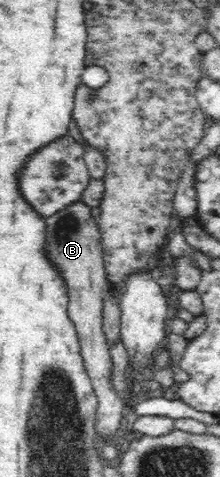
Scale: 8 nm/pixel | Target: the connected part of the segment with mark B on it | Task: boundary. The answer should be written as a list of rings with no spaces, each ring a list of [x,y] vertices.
[[[83,200],[75,201],[61,212],[54,213],[45,220],[45,256],[67,288],[68,317],[77,330],[84,368],[96,394],[97,435],[111,437],[117,433],[121,419],[124,419],[125,407],[115,391],[113,358],[110,356],[110,346],[103,326],[104,296],[109,284],[102,257],[100,227],[95,219],[91,208]]]

